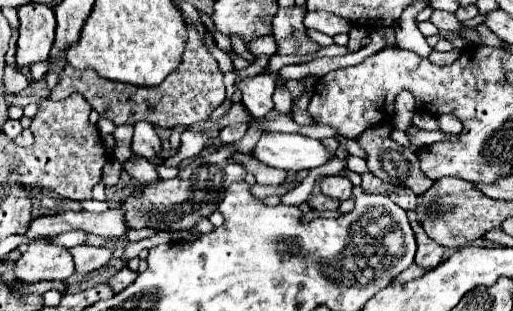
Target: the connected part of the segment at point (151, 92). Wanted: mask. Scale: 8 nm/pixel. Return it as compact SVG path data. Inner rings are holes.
M189 25L187 31L189 31L189 39L187 39L181 67L177 67L157 87L133 87L117 81L111 83L97 77L93 69L73 69L71 65L65 65L63 75L49 97L53 101L61 101L71 93L81 93L87 99L87 103L99 113L99 117L105 117L115 125L135 125L137 121L147 121L155 127L173 129L179 125L185 127L195 121L203 121L225 101L223 73L219 71L217 61L211 57L197 29Z

